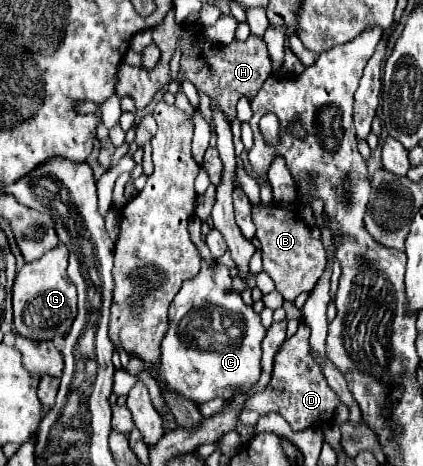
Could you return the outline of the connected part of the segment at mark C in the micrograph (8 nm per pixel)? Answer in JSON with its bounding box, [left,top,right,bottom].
[127,261,267,405]

